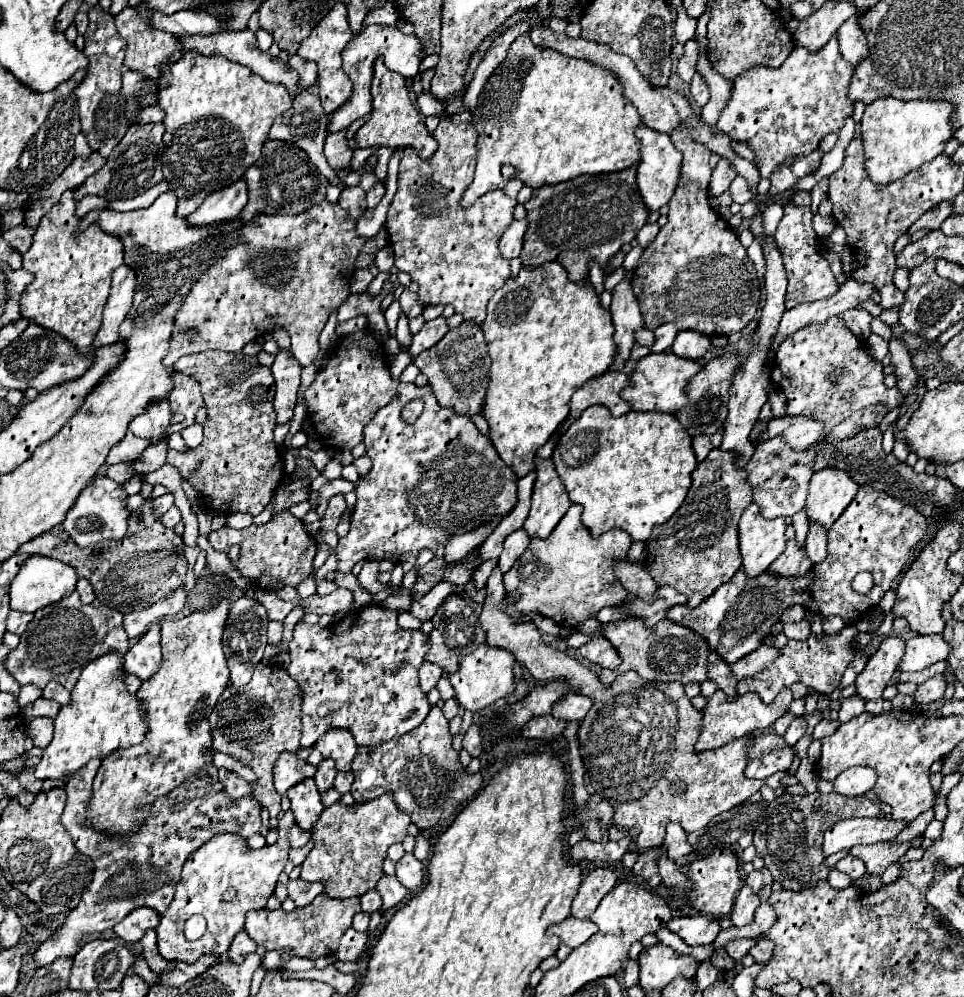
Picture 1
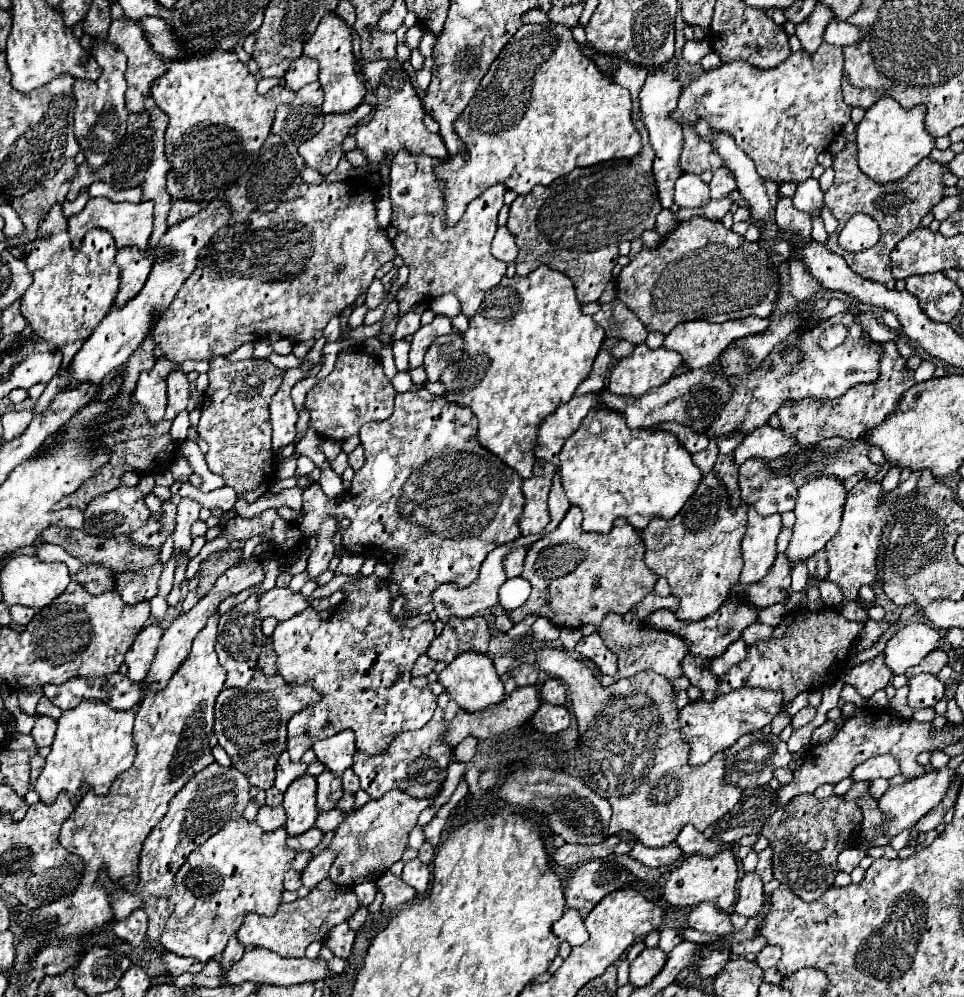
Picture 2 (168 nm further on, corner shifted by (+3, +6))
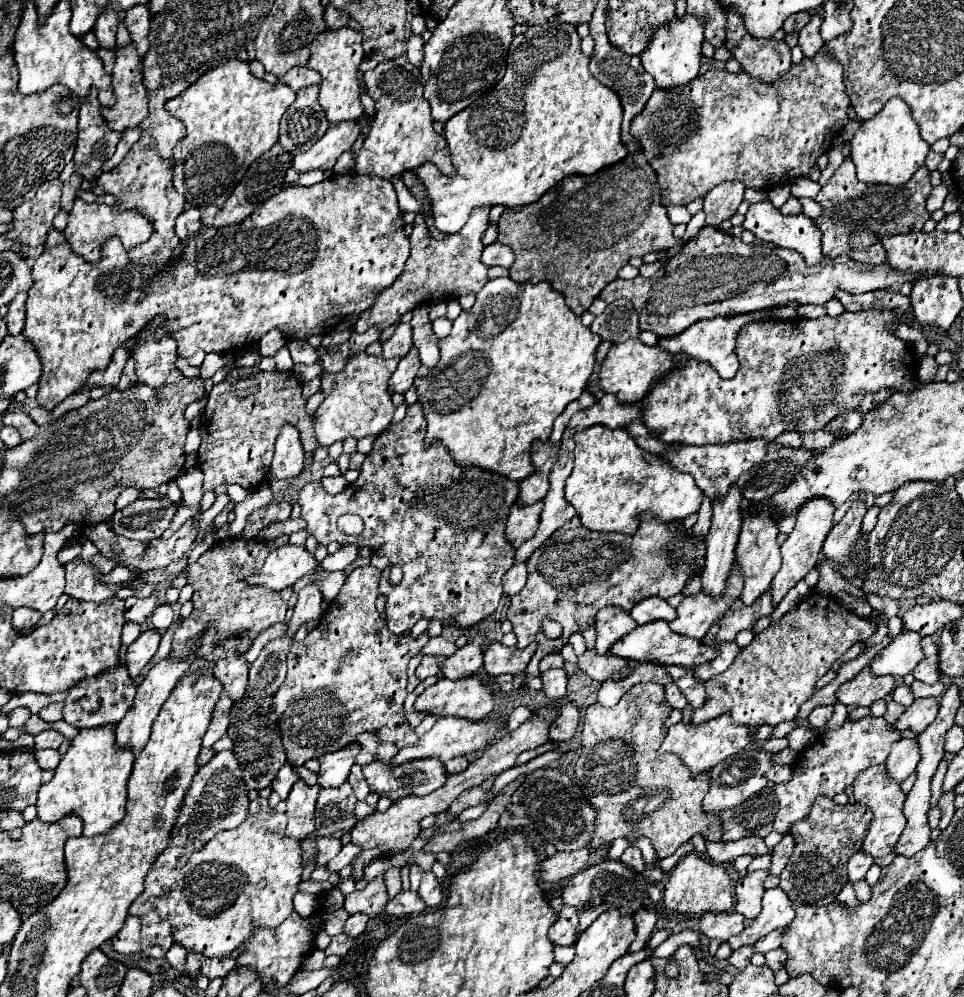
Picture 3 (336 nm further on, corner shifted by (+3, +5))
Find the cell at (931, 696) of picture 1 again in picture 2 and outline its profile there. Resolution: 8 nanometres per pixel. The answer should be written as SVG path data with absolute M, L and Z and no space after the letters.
M922 673L908 681L910 693L908 693L908 705L910 709L928 709L934 707L944 697L944 683L938 681L938 677Z

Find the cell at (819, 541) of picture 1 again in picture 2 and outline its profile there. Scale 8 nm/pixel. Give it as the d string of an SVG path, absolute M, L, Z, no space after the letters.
M818 551L816 555L812 555L808 561L808 571L812 577L816 577L818 581L824 581L828 577L828 563L826 563L826 551Z

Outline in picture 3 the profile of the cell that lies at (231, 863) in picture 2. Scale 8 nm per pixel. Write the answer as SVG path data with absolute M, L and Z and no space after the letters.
M274 810L248 814L248 818L238 828L216 834L208 846L202 846L196 854L192 854L184 870L180 870L180 878L174 882L168 896L172 938L176 944L184 946L188 952L200 952L202 956L218 958L240 948L254 928L276 928L290 916L294 910L292 896L296 894L302 874L302 848L300 840L288 838L284 830L286 814L278 814Z

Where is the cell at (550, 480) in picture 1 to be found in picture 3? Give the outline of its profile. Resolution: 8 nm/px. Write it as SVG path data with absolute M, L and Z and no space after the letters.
M518 502L512 504L512 510L510 510L510 516L506 522L506 538L516 548L536 534L542 508L544 508L544 502L536 502L536 504L528 504L528 506L518 504Z

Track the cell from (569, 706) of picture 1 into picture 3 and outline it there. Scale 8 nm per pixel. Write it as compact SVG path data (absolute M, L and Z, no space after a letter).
M548 670L542 674L542 692L548 700L558 700L566 694L566 672L564 670Z

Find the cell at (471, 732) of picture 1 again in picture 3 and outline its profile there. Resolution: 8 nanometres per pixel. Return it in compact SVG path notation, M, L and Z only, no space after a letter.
M468 756L452 758L452 760L448 760L448 762L444 764L444 768L446 768L446 772L448 772L448 774L454 774L454 772L462 772L462 770L466 770L466 766L468 766Z

